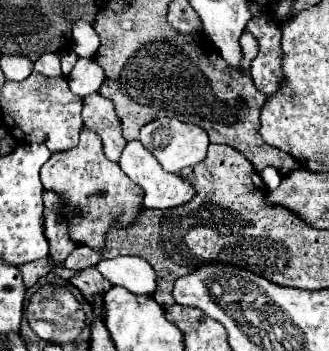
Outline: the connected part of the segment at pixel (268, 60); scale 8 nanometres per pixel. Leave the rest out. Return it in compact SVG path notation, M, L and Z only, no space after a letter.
M252 18L248 22L248 30L256 36L260 44L258 56L252 60L250 76L254 80L254 86L266 94L272 96L272 92L280 90L280 84L284 82L284 76L280 72L280 28L272 18Z

